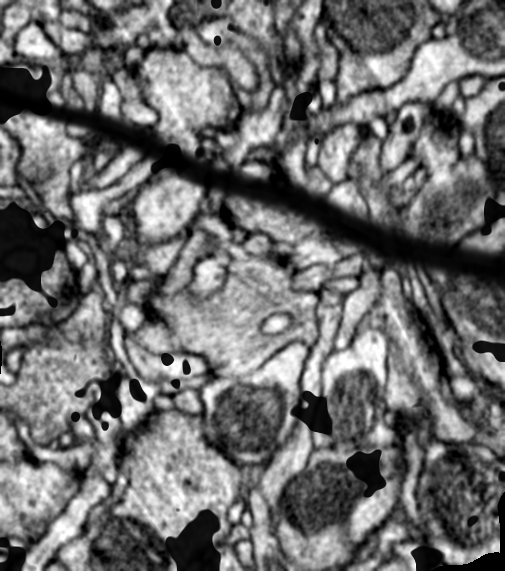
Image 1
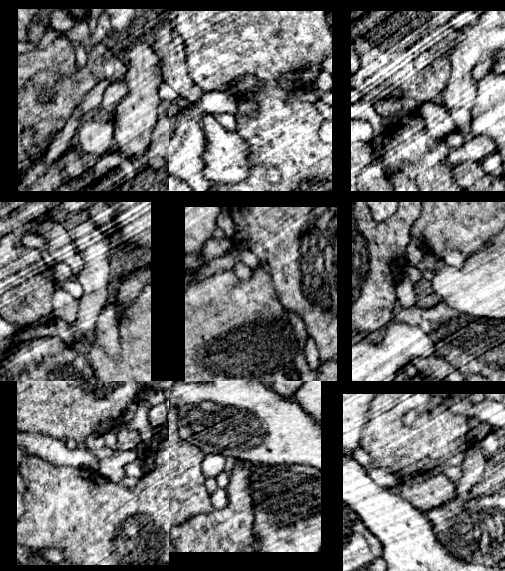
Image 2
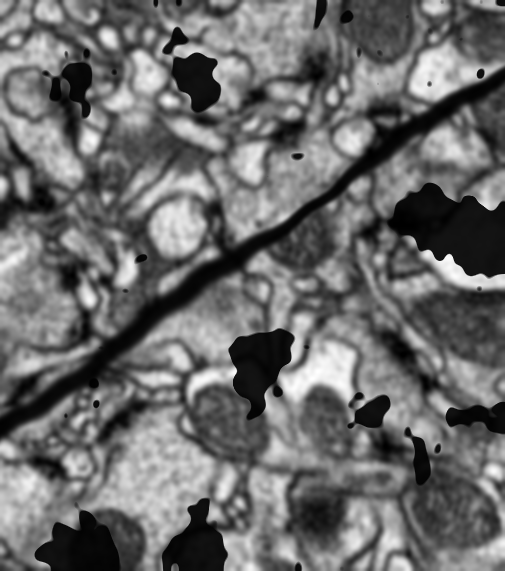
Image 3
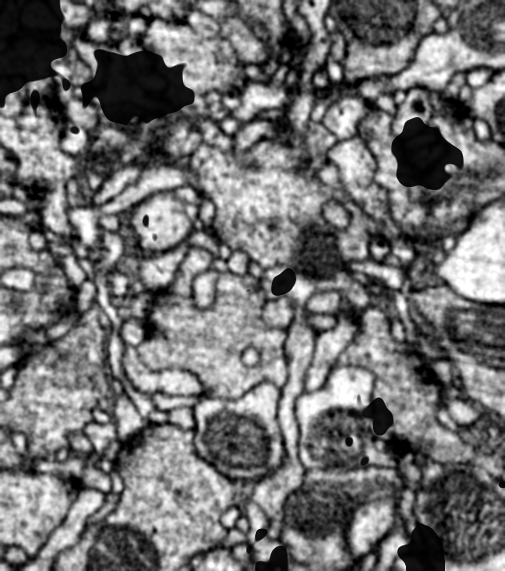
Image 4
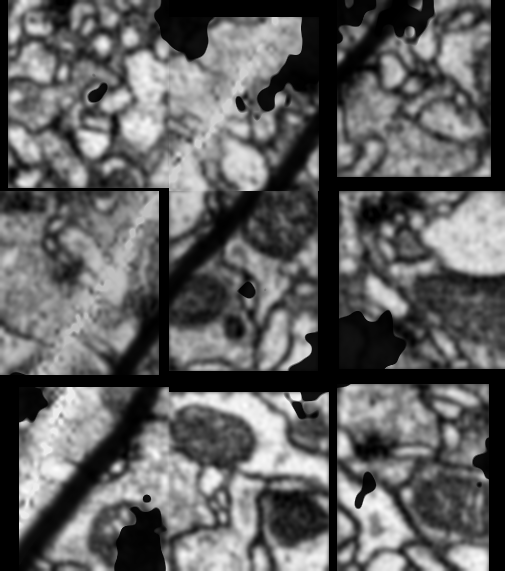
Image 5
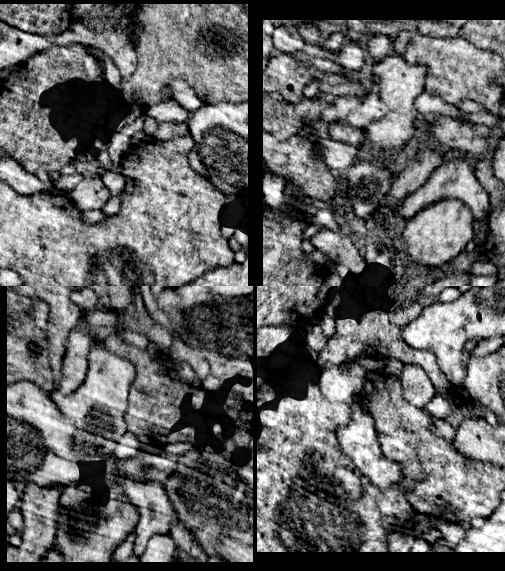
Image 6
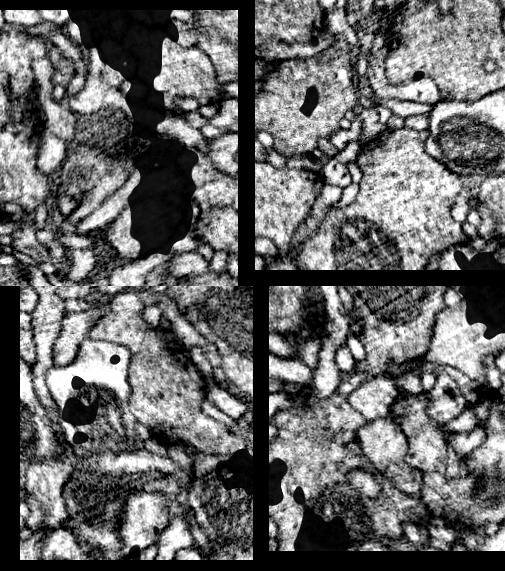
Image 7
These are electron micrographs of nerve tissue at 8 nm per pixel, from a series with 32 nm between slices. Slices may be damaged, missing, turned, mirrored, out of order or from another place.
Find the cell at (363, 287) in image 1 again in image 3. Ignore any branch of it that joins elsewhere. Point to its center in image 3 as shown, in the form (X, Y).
(304, 319)

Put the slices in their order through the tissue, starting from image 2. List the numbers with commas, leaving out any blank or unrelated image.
2, 5, 6, 3, 7, 4, 1

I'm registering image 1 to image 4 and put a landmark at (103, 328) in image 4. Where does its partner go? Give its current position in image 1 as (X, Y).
(105, 311)

